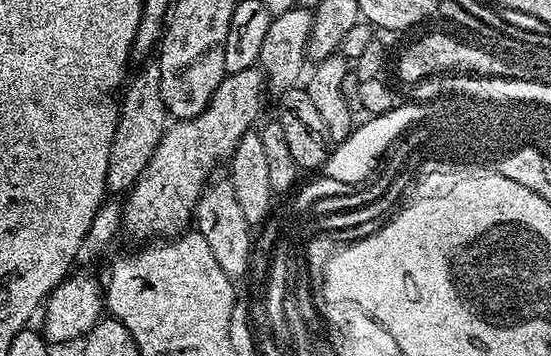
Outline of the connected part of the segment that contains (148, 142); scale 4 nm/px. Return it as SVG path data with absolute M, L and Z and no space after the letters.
M148 60L132 78L129 79L119 106L119 118L116 120L114 140L110 146L110 155L107 162L105 191L111 195L126 192L132 187L137 175L148 164L157 148L158 142L169 123L170 117L162 102L161 68L157 61Z

